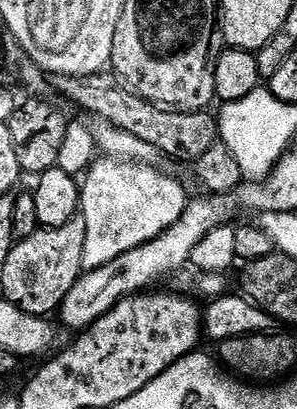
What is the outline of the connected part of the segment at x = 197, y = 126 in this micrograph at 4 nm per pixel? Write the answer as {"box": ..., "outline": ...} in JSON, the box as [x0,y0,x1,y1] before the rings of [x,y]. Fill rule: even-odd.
{"box":[49,72,219,164],"outline":[[[104,72],[89,76],[65,76],[52,74],[49,86],[63,98],[68,98],[75,106],[96,114],[96,119],[113,124],[129,136],[137,136],[137,140],[145,140],[145,144],[153,144],[160,155],[176,158],[179,162],[194,164],[204,153],[209,152],[219,141],[219,123],[216,115],[201,110],[169,110],[146,102],[142,96],[128,88],[114,73]]]}

